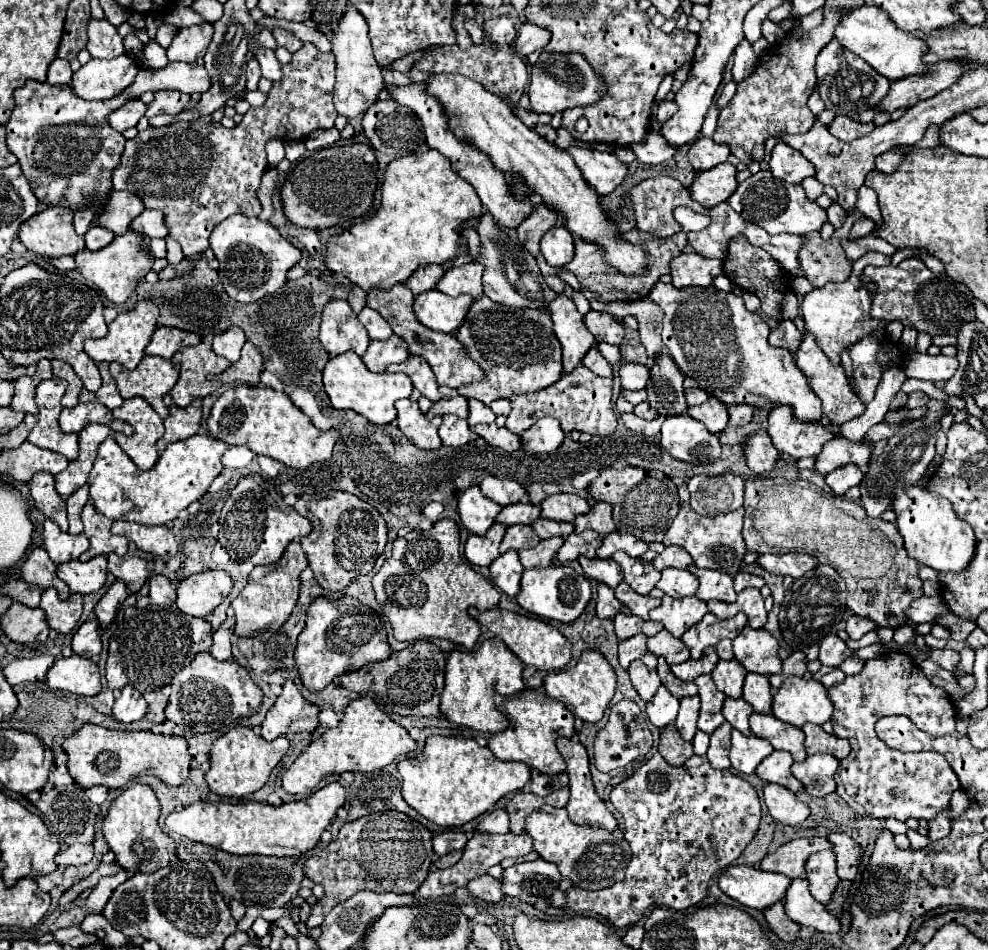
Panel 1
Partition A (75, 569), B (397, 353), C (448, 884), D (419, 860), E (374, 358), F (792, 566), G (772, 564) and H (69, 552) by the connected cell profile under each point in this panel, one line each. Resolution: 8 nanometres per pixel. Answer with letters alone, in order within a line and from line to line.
A
B E
C
D
F G
H

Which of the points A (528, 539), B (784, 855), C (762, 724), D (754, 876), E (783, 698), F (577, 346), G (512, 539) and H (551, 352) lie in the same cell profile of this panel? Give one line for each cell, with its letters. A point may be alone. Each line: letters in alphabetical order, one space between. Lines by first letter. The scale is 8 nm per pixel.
A G
B
C
D
E
F
H

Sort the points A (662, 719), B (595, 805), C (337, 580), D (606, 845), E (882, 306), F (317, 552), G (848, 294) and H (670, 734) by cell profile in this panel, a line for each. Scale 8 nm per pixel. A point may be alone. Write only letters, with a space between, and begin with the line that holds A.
A
B
C F
D
E
G
H

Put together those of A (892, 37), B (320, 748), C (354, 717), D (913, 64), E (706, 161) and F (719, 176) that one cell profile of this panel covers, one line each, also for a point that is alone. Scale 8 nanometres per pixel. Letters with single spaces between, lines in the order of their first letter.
A D
B C
E
F

